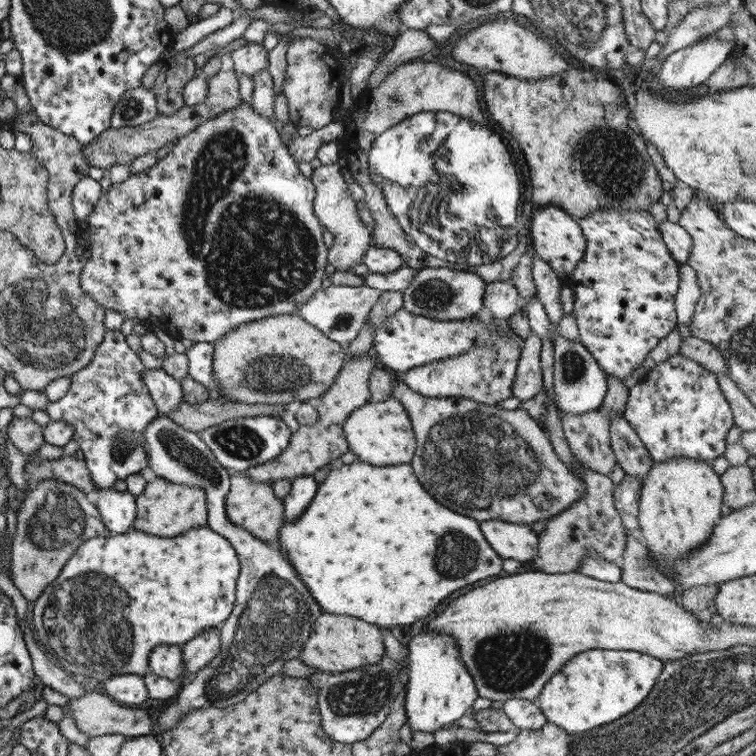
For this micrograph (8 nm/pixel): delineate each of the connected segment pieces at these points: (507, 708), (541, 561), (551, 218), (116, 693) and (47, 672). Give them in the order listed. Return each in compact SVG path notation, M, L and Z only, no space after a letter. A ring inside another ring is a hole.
M511 698L503 702L500 709L515 727L520 730L540 730L546 723L546 718L540 712L536 702L521 698Z
M587 468L579 469L584 483L583 494L563 512L559 512L545 522L545 529L539 533L538 549L531 560L535 571L547 574L572 573L579 568L583 558L591 552L617 563L625 549L626 529L615 510L613 487L608 476L603 476Z
M553 204L538 207L533 210L529 236L536 256L547 262L559 278L568 280L585 250L582 231L576 219L572 219L569 214Z
M135 674L111 675L101 686L105 695L123 706L137 707L148 698L142 678Z
M17 618L17 625L19 625L23 640L25 640L24 643L32 662L32 670L43 685L71 701L85 695L86 691L81 688L81 684L77 684L73 680L68 671L62 670L61 667L58 667L55 662L42 653L29 624L25 620Z

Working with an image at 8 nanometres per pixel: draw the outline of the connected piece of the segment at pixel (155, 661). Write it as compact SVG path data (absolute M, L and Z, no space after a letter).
M159 644L153 647L149 655L148 668L158 677L180 682L184 677L183 652L180 645Z

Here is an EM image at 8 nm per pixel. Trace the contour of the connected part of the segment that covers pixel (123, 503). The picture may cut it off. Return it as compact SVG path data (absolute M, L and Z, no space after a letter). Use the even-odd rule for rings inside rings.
M115 489L97 490L97 512L101 522L111 534L121 534L128 531L136 515L135 497L127 491Z

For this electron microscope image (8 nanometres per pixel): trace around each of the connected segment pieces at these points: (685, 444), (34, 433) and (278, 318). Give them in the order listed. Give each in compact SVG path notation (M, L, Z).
M679 352L665 361L655 363L638 383L628 389L622 417L636 432L653 462L675 458L711 462L717 456L722 456L726 444L725 434L733 425L729 403L723 398L715 375Z
M30 417L11 418L6 426L6 437L24 456L36 451L44 443L43 427L35 424Z
M279 314L243 324L212 342L211 372L226 400L286 405L324 393L346 362L344 345L332 341L295 314Z

